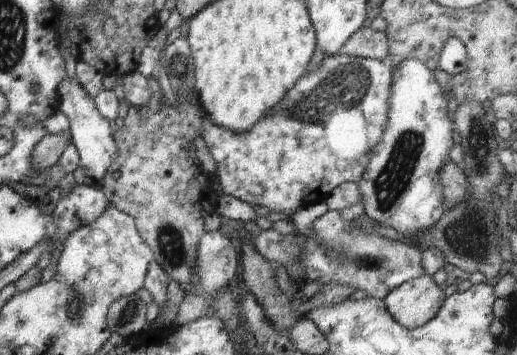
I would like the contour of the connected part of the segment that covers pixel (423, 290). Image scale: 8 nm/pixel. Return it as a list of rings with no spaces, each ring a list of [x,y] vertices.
[[[425,274],[396,286],[382,301],[395,322],[413,330],[433,320],[445,299],[441,286]]]

